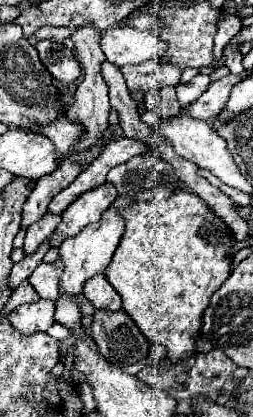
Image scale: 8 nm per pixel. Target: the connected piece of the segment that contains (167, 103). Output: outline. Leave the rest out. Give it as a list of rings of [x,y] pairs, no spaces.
[[[164,87],[159,94],[161,97],[161,114],[164,117],[177,115],[181,110],[181,105],[177,100],[175,87]]]

